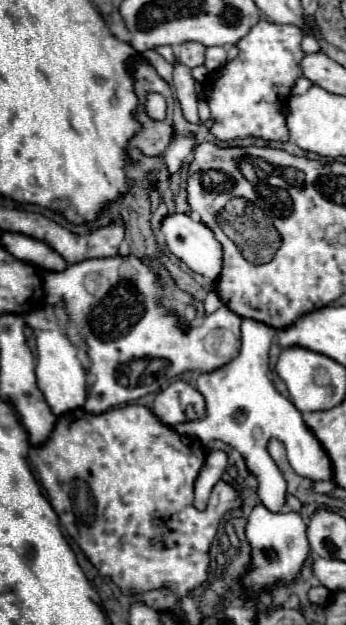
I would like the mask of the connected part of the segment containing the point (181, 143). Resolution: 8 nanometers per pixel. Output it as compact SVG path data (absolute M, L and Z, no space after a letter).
M186 136L180 140L174 140L166 150L164 150L164 160L168 164L170 174L174 174L176 170L180 170L180 166L188 160L188 156L192 154L192 148L196 144L194 136Z

